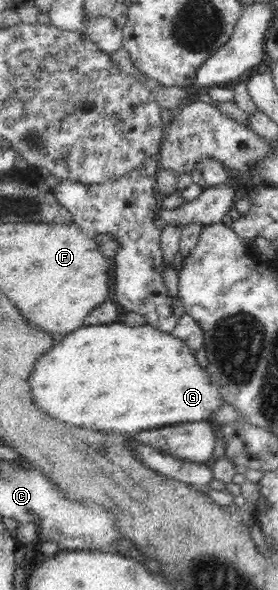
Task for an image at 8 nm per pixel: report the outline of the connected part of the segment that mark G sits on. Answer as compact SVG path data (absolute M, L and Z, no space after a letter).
M84 324L35 362L29 394L59 422L91 430L137 434L167 424L207 421L224 402L193 352L184 340L149 324Z

